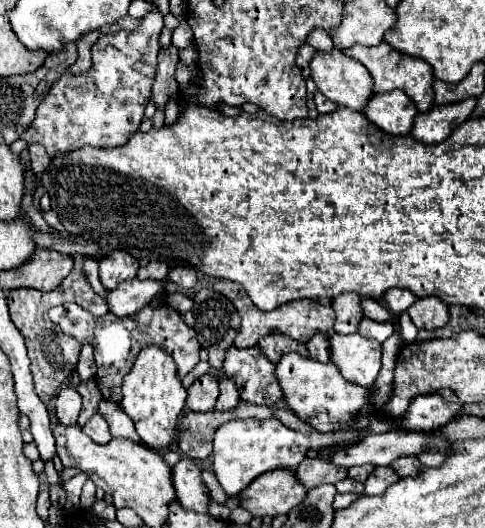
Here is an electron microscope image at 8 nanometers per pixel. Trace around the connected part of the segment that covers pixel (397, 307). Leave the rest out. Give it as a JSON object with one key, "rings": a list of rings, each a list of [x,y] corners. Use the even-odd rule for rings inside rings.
{"rings":[[[391,288],[391,290],[387,290],[387,294],[383,296],[383,300],[385,300],[387,308],[393,314],[399,316],[399,314],[403,314],[403,312],[409,310],[409,306],[417,300],[417,296],[411,290],[407,290],[407,288]]]}

